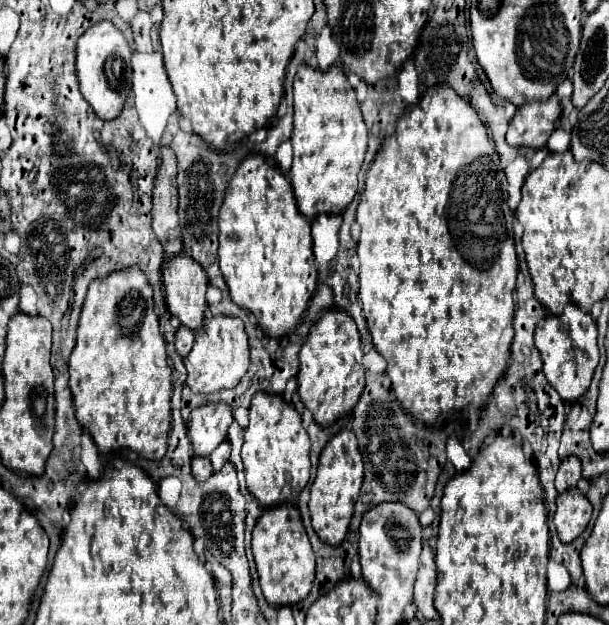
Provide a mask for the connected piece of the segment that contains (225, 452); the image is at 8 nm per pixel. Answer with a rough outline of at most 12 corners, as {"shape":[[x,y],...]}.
{"shape":[[224,441],[210,455],[214,471],[230,459],[230,443]]}

